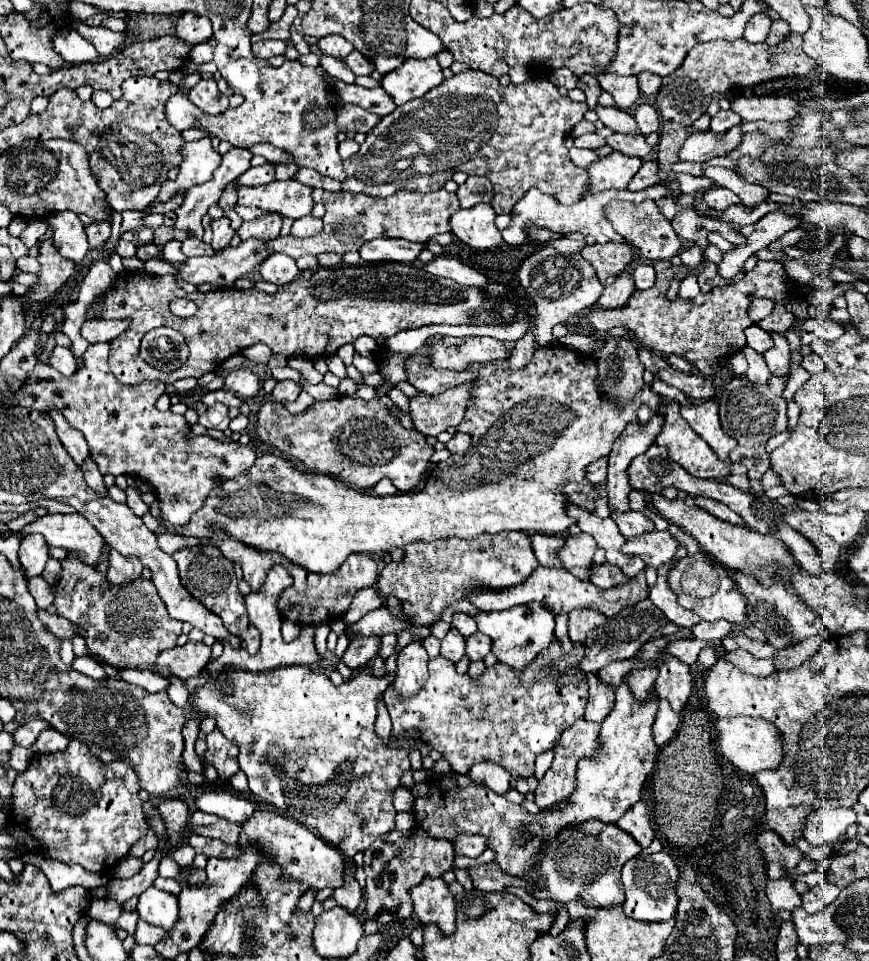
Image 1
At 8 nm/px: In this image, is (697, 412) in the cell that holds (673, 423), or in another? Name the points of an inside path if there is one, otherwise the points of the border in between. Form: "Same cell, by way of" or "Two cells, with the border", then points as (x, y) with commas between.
Two cells, with the border (681, 407), (680, 413), (688, 422), (688, 425), (690, 425), (691, 430), (694, 430), (712, 447), (718, 459), (724, 460), (729, 458)

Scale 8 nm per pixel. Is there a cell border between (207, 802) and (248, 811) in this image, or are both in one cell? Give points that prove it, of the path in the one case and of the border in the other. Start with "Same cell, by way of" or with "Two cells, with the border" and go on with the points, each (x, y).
Same cell, by way of (228, 805)

